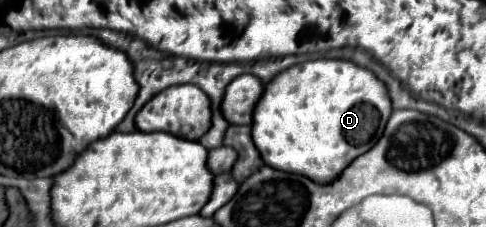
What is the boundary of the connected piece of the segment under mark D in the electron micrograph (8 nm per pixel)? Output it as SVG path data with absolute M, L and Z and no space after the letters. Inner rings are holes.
M317 59L289 67L287 71L275 75L273 81L265 83L263 95L253 109L251 131L253 143L257 151L261 151L265 165L279 171L305 175L315 183L331 183L355 157L365 153L383 135L389 115L391 101L387 89L371 71L351 61Z

